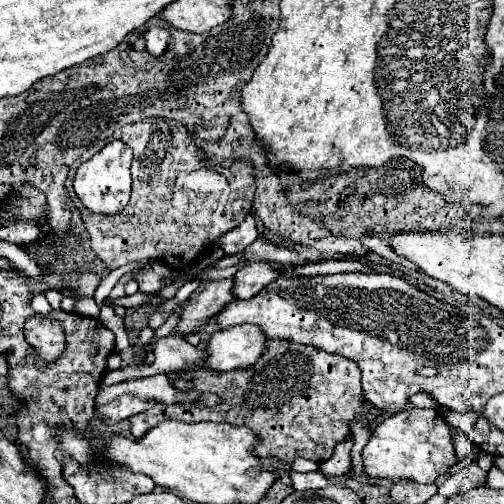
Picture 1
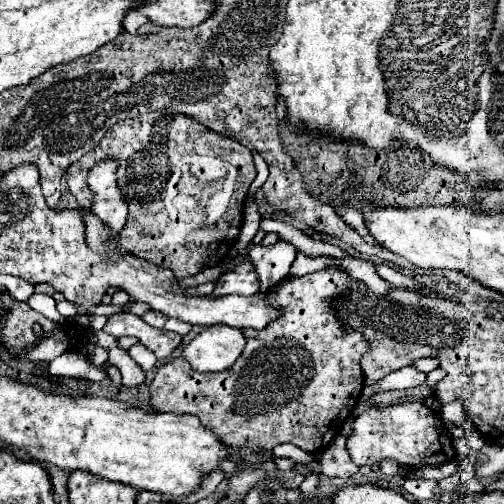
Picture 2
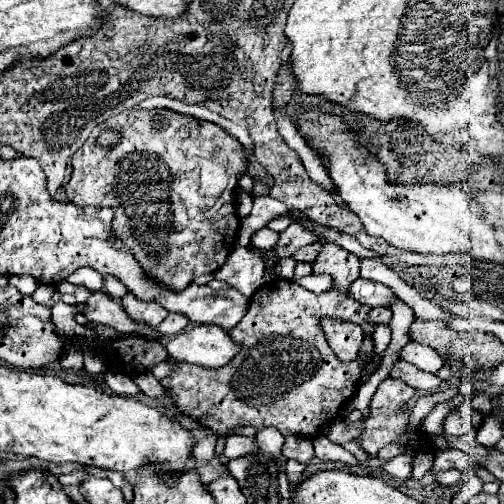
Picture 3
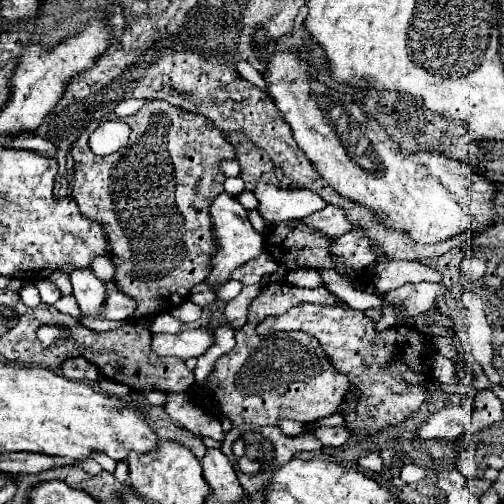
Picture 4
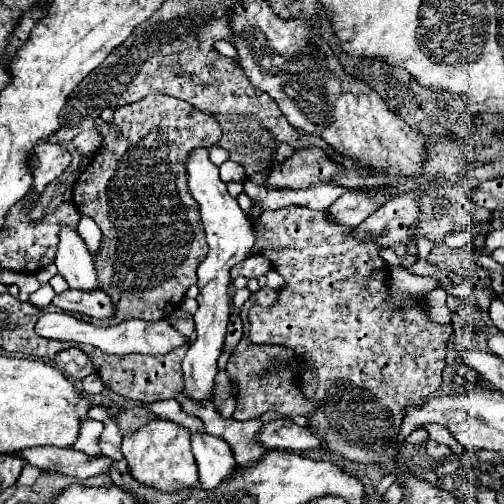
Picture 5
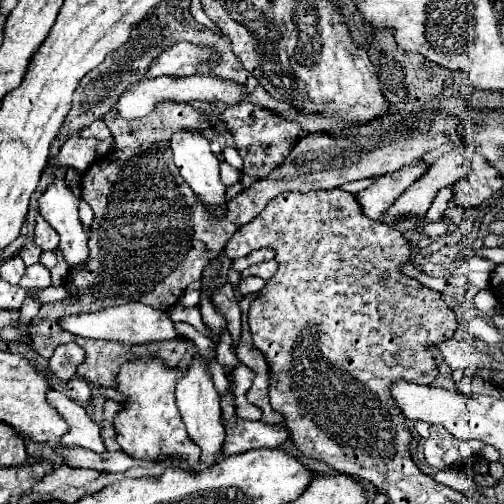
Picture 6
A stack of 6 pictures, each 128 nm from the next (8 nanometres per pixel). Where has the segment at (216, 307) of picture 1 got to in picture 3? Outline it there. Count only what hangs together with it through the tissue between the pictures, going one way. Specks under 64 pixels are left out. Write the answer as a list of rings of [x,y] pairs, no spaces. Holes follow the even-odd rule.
[[[234,246],[226,264],[214,272],[214,278],[228,282],[244,296],[252,296],[264,284],[264,262],[244,246]]]

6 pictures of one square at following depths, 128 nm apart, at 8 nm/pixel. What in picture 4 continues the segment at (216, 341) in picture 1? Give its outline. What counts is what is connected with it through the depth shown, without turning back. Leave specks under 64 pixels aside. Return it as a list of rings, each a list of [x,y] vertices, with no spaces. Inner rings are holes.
[[[208,328],[184,330],[180,334],[152,334],[152,350],[158,356],[192,358],[202,356],[214,342],[214,334]]]

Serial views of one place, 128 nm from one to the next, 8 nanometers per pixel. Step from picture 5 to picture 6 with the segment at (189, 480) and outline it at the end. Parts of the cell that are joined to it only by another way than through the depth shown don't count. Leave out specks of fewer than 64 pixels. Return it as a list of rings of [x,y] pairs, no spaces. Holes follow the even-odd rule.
[[[142,356],[120,366],[116,376],[116,390],[126,398],[122,410],[114,416],[116,442],[134,458],[166,458],[176,456],[178,464],[186,468],[200,468],[200,446],[190,440],[184,420],[176,408],[174,388],[184,376],[186,368],[170,368],[160,356]]]

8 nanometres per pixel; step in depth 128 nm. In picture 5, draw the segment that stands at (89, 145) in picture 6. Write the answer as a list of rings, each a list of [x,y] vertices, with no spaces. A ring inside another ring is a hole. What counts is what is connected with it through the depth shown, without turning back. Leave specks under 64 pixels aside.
[[[40,144],[34,154],[36,156],[30,162],[34,166],[34,186],[26,198],[36,198],[46,184],[70,166],[70,152],[62,144]]]

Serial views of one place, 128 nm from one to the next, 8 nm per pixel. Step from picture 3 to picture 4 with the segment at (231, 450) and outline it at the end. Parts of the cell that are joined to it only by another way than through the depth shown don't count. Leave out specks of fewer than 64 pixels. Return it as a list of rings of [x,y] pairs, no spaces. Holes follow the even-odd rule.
[[[168,394],[168,402],[164,404],[166,412],[170,414],[170,418],[178,424],[182,424],[184,428],[188,428],[194,434],[202,434],[202,436],[210,436],[218,442],[222,442],[224,430],[220,426],[218,420],[214,420],[212,414],[208,414],[206,410],[202,410],[200,406],[192,406],[188,402],[184,402],[184,398],[180,394]]]

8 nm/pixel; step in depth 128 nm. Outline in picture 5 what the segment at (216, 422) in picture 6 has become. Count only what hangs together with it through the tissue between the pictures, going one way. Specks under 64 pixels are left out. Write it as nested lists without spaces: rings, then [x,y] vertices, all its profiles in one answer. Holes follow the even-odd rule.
[[[194,148],[192,156],[184,162],[188,170],[188,188],[194,200],[200,204],[200,216],[206,230],[206,242],[210,246],[208,256],[198,266],[198,310],[194,314],[196,322],[196,342],[190,344],[188,352],[182,360],[182,372],[184,372],[184,396],[192,402],[204,406],[208,402],[214,402],[214,376],[218,372],[218,358],[222,354],[228,318],[230,318],[230,268],[250,256],[252,244],[254,244],[254,230],[248,222],[246,214],[240,210],[238,202],[228,194],[226,184],[220,180],[218,166],[210,162],[208,148]],[[196,432],[190,436],[190,442],[198,464],[202,488],[216,488],[224,480],[224,476],[230,476],[234,472],[234,454],[230,446],[224,444],[224,440],[208,432]]]

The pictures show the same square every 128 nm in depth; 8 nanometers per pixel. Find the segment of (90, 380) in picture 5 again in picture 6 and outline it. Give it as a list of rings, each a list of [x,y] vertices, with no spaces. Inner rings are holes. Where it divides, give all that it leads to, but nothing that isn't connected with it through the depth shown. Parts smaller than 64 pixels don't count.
[[[76,377],[68,380],[68,392],[66,394],[76,402],[88,402],[92,398],[92,389],[88,382]]]

